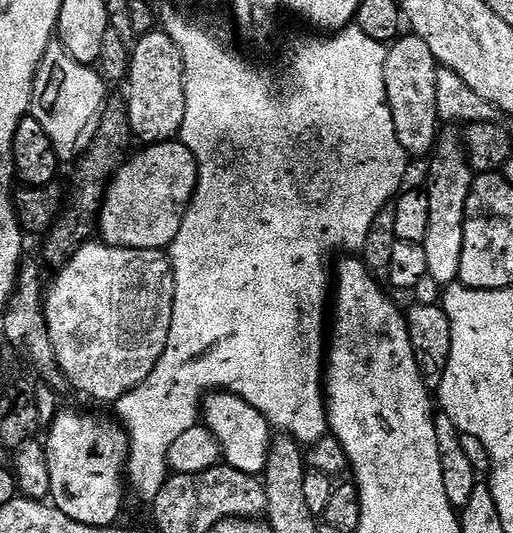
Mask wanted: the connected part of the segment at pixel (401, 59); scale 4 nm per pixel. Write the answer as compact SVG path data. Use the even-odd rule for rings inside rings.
M412 34L402 35L388 45L387 66L383 70L383 78L387 86L387 102L391 106L391 114L395 122L395 134L410 157L425 156L436 149L439 139L439 121L437 119L437 102L435 100L435 84L439 67L435 54L423 38Z

